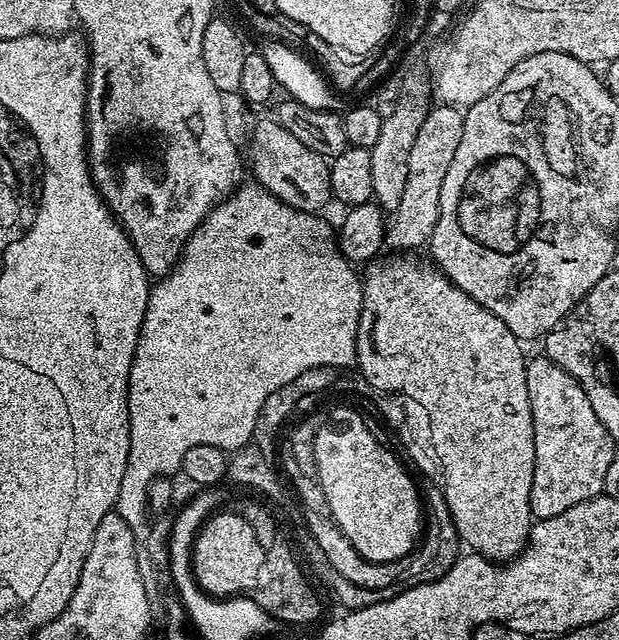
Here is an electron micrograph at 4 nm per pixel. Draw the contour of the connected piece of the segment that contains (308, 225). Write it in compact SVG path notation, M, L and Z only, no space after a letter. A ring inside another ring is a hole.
M242 184L218 204L195 228L195 232L187 240L181 258L176 266L160 280L152 283L147 300L147 312L143 320L141 335L135 348L135 356L129 373L129 423L131 424L131 452L127 456L127 472L123 472L123 484L119 488L115 513L123 516L138 544L145 544L149 538L149 489L154 478L176 475L181 468L183 452L187 448L196 448L199 444L211 444L226 452L236 452L253 442L255 420L259 420L259 412L267 400L267 396L278 394L284 386L289 386L303 372L314 370L320 366L342 368L358 361L357 333L361 323L363 308L362 275L356 274L354 263L346 258L339 245L338 235L321 219L320 213L308 214L302 210L291 208L283 200L279 200L260 184Z

